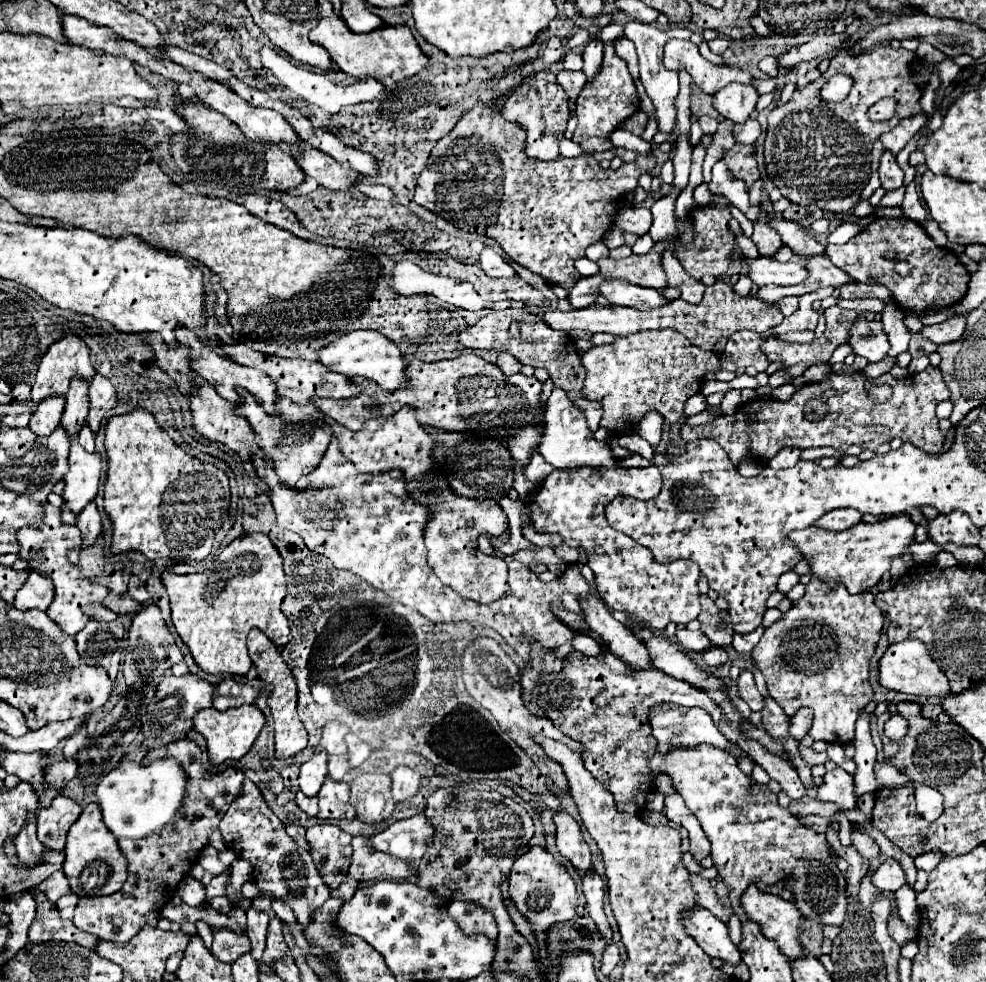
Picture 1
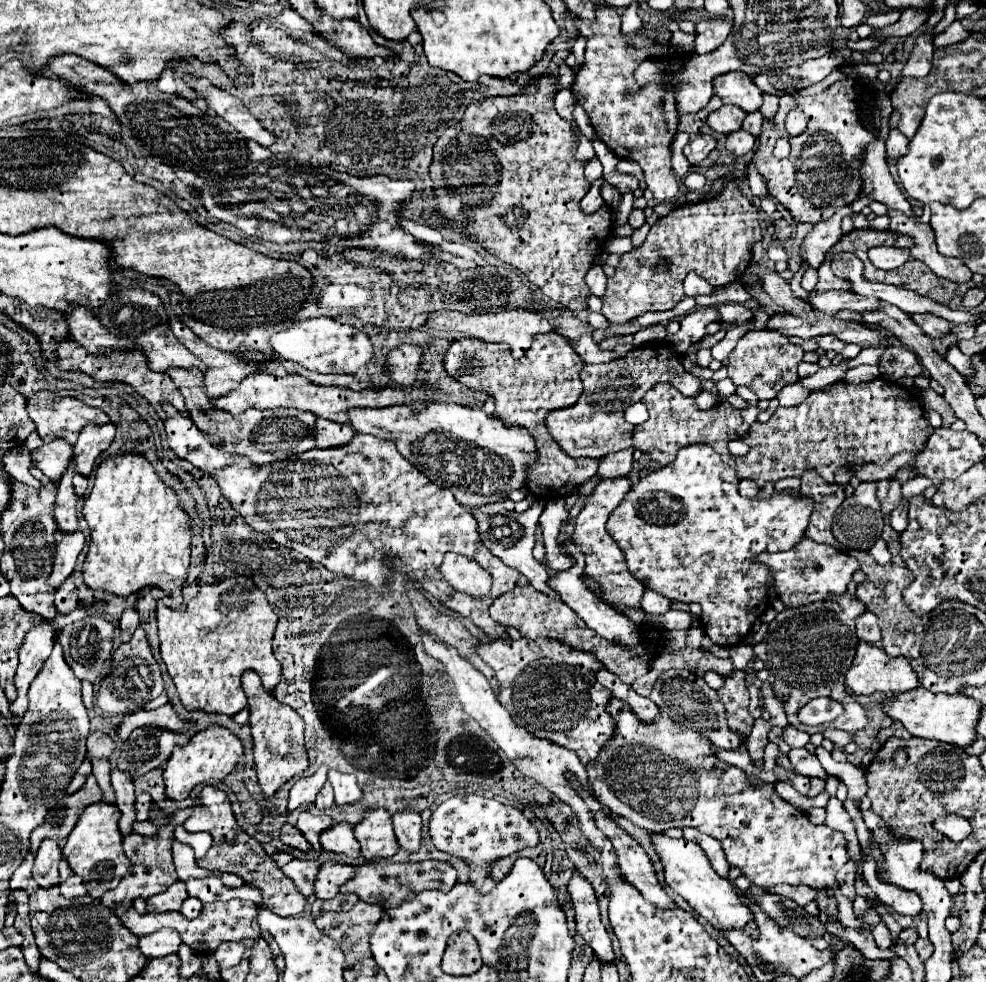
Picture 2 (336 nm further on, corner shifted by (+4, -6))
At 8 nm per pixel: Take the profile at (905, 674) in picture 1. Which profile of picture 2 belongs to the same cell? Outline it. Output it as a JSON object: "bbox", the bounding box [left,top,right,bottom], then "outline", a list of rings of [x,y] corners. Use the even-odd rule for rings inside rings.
{"bbox":[846,642,920,696],"outline":[[[860,642],[856,648],[856,658],[850,666],[850,670],[846,672],[846,686],[854,692],[854,694],[862,694],[862,696],[872,696],[874,692],[882,692],[882,694],[902,694],[902,692],[910,692],[920,688],[920,678],[914,672],[910,660],[906,660],[904,656],[896,656],[890,658],[882,648],[868,644],[868,642]]]}

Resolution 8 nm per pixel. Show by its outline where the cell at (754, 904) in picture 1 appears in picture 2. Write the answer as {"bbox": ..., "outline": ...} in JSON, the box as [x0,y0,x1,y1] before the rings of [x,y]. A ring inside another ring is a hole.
{"bbox":[652,834,760,938],"outline":[[[654,834],[652,842],[656,846],[656,852],[660,854],[662,864],[664,864],[666,884],[670,888],[674,888],[704,920],[708,920],[720,932],[740,930],[740,932],[748,934],[750,938],[760,936],[760,932],[756,928],[756,922],[754,922],[754,916],[752,916],[750,908],[738,896],[736,886],[728,878],[722,878],[712,870],[706,852],[700,850],[696,842],[672,840],[664,834]]]}

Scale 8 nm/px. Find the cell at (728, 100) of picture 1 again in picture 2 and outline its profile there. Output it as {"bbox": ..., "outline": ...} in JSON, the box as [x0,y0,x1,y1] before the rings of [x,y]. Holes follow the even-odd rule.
{"bbox":[708,104,746,134],"outline":[[[724,104],[720,106],[718,110],[714,110],[710,116],[708,116],[708,126],[714,130],[714,132],[720,132],[720,134],[730,134],[730,132],[736,132],[742,128],[742,120],[746,118],[746,112],[742,108],[736,108],[732,104]]]}

